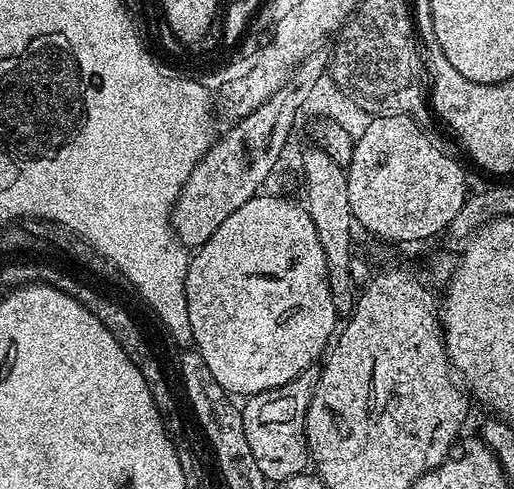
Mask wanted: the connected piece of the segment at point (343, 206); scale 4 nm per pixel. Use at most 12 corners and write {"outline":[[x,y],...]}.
{"outline":[[309,152],[304,204],[339,316],[356,304],[346,169]]}

